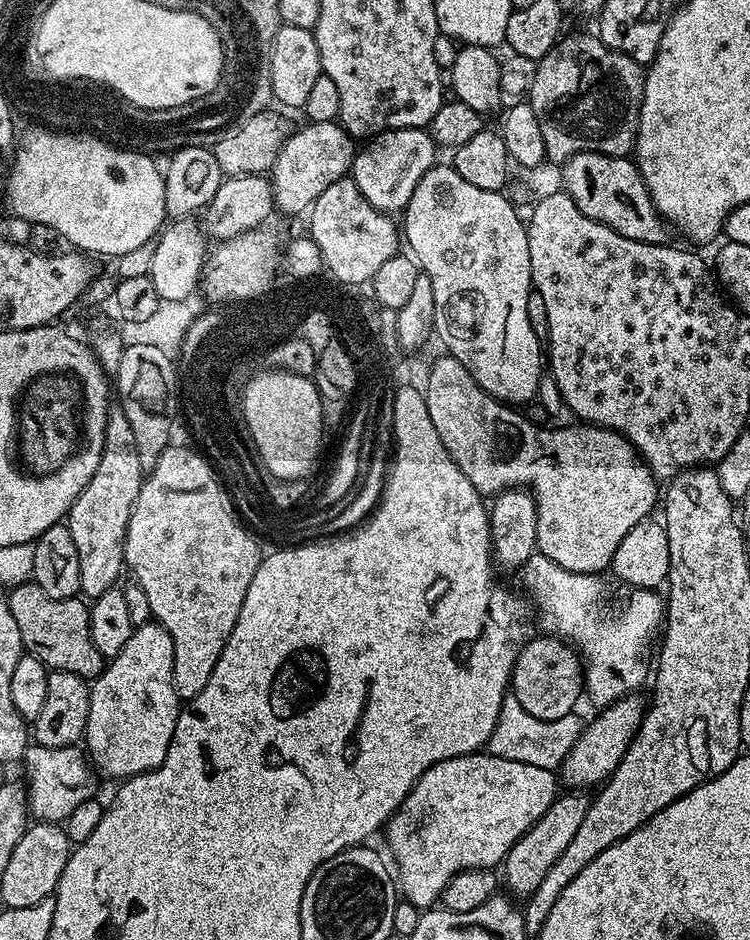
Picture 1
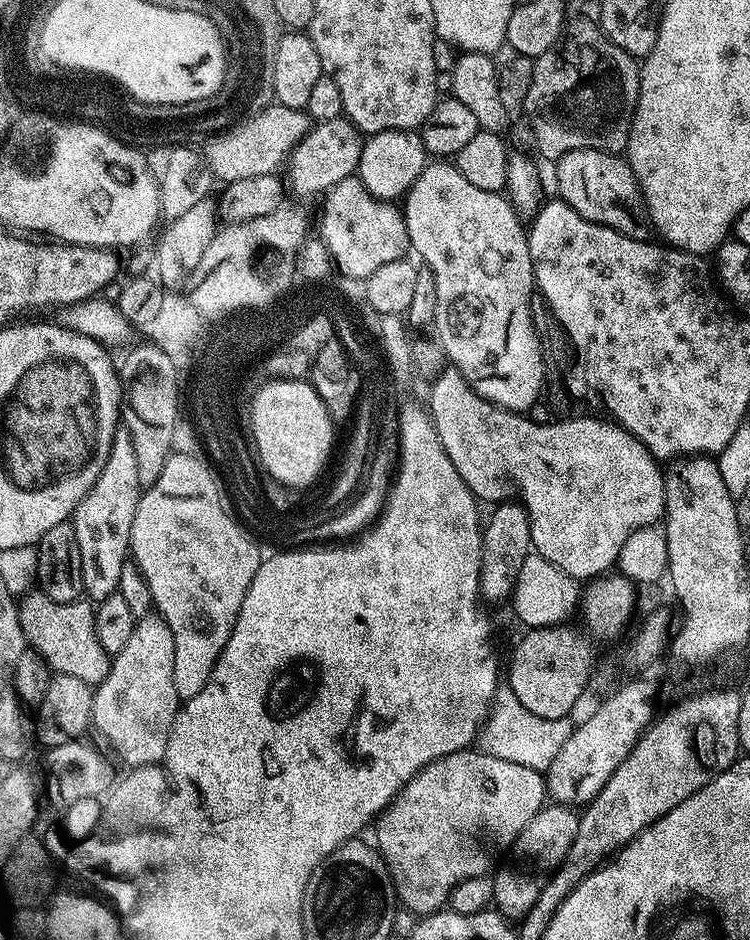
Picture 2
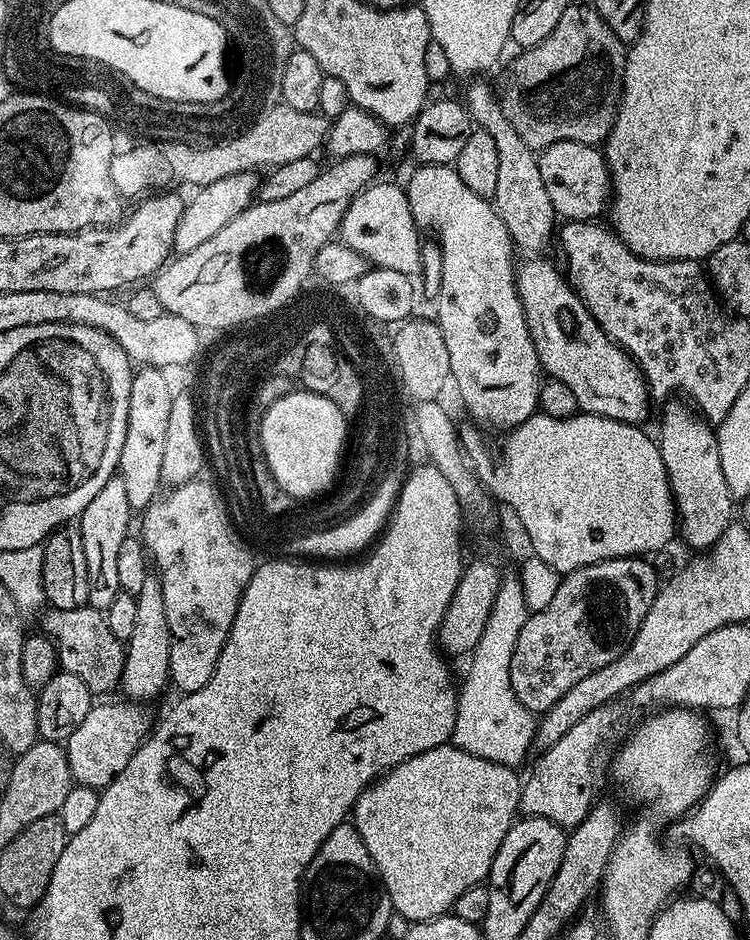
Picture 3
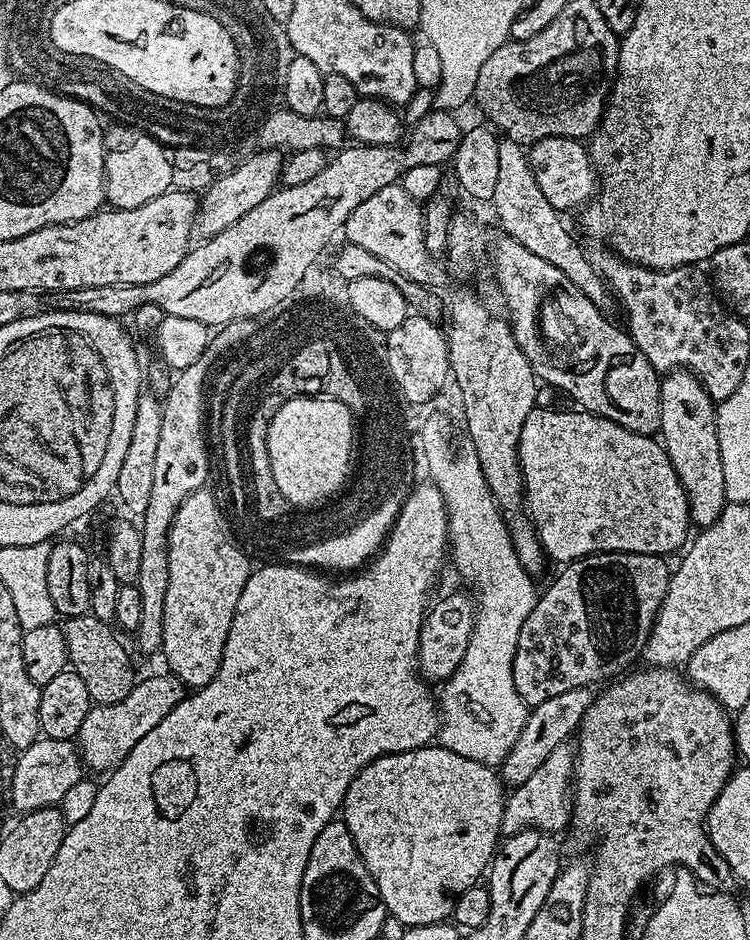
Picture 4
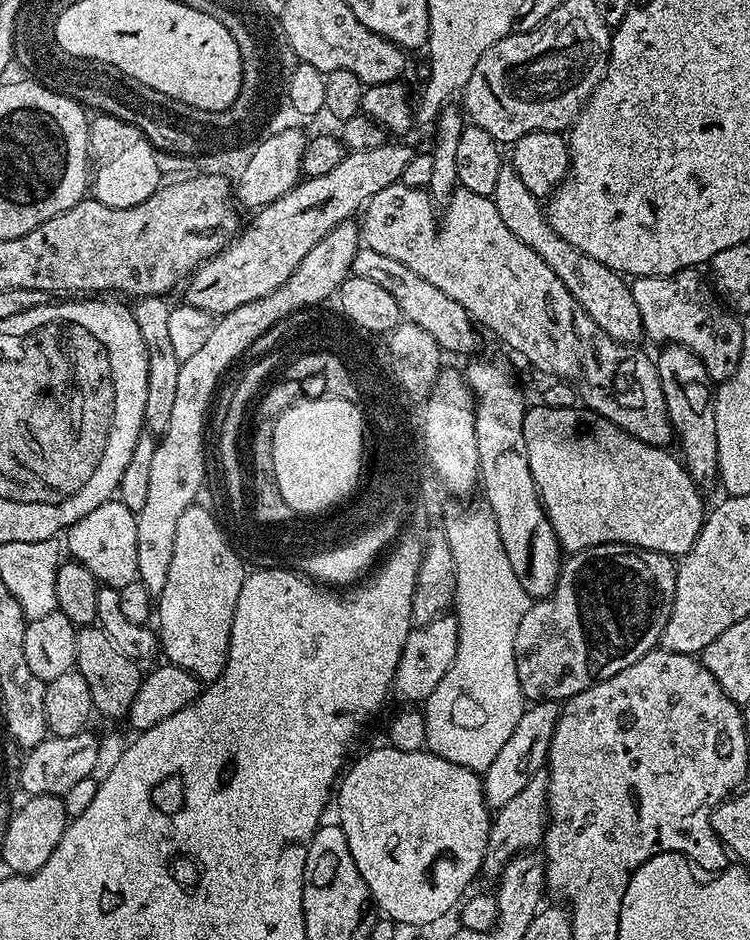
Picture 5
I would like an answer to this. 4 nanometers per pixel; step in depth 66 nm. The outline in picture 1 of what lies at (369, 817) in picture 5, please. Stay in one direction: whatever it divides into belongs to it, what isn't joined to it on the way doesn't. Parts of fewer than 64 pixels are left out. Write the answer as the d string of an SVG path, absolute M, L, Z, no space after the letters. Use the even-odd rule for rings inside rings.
M487 751L467 752L465 756L455 756L454 758L446 758L442 762L438 762L434 766L430 766L430 770L426 770L422 774L422 778L418 778L418 782L410 790L410 794L402 801L396 812L388 819L386 825L386 833L388 832L388 848L392 851L392 856L396 859L396 878L398 886L403 896L411 902L416 908L421 910L433 907L435 901L443 895L446 885L449 884L450 878L456 873L465 872L471 868L495 869L505 859L508 852L518 842L518 838L522 838L530 830L530 826L534 826L534 822L538 822L538 818L542 818L542 814L546 814L546 810L550 810L550 806L555 802L558 789L556 789L556 780L558 784L558 776L553 769L543 768L542 766L530 766L526 762L510 762L506 758L498 758L489 754Z

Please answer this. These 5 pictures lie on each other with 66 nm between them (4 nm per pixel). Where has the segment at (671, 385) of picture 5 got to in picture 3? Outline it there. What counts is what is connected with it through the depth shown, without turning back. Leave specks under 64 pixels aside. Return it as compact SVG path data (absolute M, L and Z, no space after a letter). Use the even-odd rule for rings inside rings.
M676 402L664 406L666 408L660 424L658 443L672 487L672 497L676 502L678 536L692 548L708 550L718 542L718 538L722 538L729 524L733 523L734 498L730 494L730 486L726 486L726 474L722 474L716 428L687 403L672 403Z

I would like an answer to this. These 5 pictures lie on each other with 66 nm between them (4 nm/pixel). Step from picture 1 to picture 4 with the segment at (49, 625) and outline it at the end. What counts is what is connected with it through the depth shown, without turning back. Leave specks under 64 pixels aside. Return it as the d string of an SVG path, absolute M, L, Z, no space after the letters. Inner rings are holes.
M70 616L63 621L66 650L71 671L86 682L93 705L122 702L126 694L138 683L138 675L132 669L132 660L124 649L122 641L116 637L117 629L109 621L100 620L97 616Z

